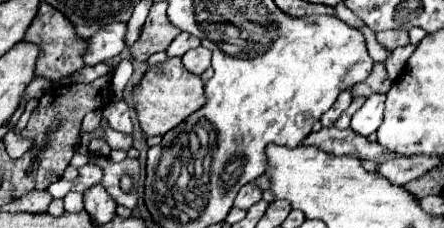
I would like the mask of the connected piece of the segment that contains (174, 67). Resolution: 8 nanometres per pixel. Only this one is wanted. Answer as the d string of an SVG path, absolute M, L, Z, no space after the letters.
M180 57L166 59L160 65L150 67L140 85L134 89L134 107L138 111L138 119L142 125L142 131L146 135L164 135L176 125L180 125L186 117L190 117L194 111L206 105L204 95L204 83L198 75L190 73Z

